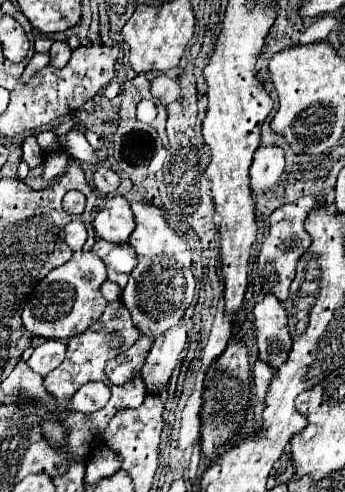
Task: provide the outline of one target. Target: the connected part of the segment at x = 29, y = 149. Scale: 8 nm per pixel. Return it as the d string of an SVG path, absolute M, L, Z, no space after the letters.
M34 136L24 138L24 142L22 142L22 160L30 168L36 168L36 166L40 166L44 162L44 152L40 150L40 146L38 146L38 142L36 142Z

